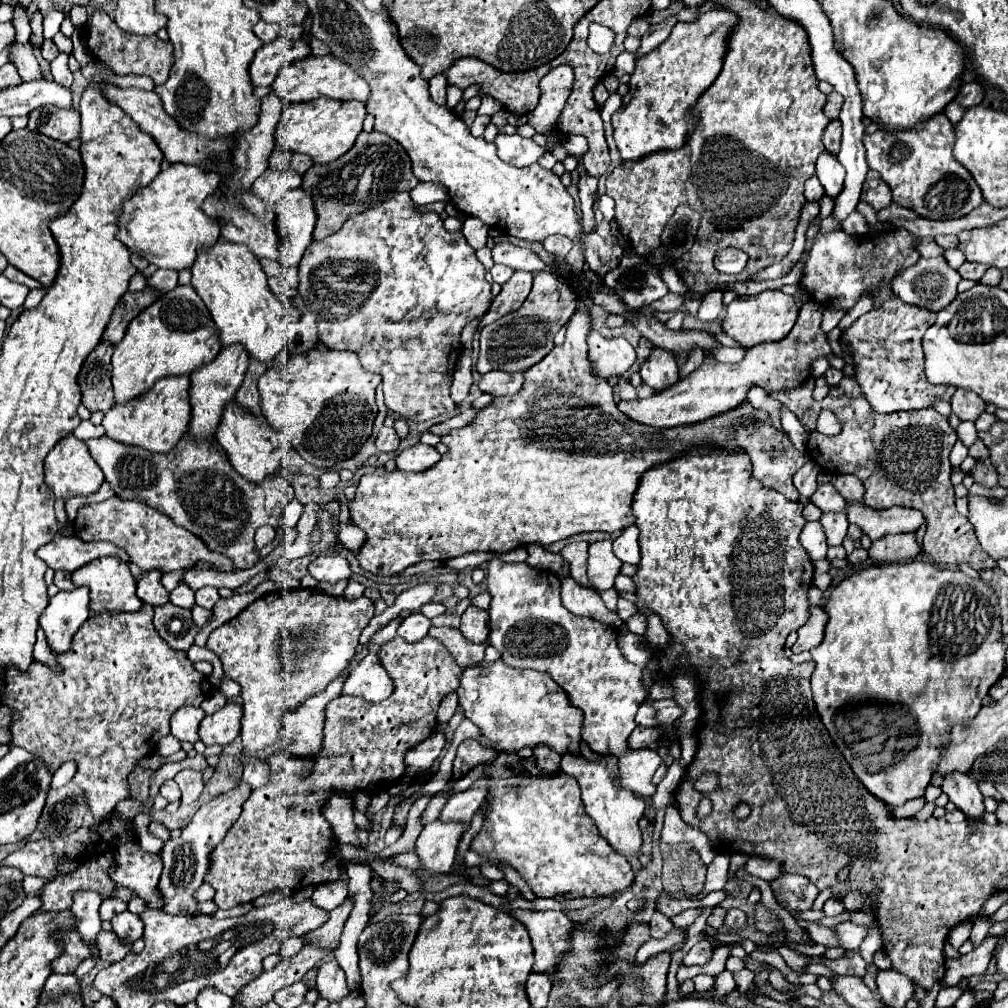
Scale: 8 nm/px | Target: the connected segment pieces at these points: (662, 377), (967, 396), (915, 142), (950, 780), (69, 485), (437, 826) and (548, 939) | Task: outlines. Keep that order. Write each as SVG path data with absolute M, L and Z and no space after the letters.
M654 348L650 358L642 364L640 376L642 382L654 388L656 392L674 386L678 382L678 364L674 360L674 354Z
M956 390L956 394L950 400L950 406L960 420L970 422L976 422L978 416L986 410L986 402L972 390Z
M934 114L926 122L918 122L910 130L884 130L864 134L868 168L876 170L890 186L898 206L914 210L924 218L954 218L972 212L984 202L982 192L970 172L952 156L954 132L952 122L944 114Z
M962 772L946 774L942 790L956 804L956 808L966 812L966 816L980 818L984 814L984 796L978 790L976 780L972 780L968 774Z
M72 434L66 436L64 440L60 440L50 450L50 454L46 456L46 462L44 462L44 474L46 474L48 488L54 492L54 498L62 498L62 500L76 498L76 496L90 496L104 482L104 474L102 474L100 466L96 466L86 444Z
M440 820L426 824L414 846L422 868L434 874L448 874L456 858L460 834L462 828L458 824L444 824Z
M510 910L510 914L520 920L534 946L534 972L552 974L556 968L558 954L566 952L570 946L566 942L572 922L564 912L538 912L538 910Z

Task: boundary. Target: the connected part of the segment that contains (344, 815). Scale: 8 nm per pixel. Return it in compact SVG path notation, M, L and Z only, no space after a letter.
M332 792L330 800L322 806L322 814L330 822L338 842L360 844L356 836L356 824L352 820L352 798L348 794Z

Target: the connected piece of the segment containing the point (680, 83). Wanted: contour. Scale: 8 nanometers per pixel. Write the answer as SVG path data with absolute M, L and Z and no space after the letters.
M726 8L698 14L698 18L694 22L678 22L672 28L672 34L668 36L666 42L662 42L656 50L652 50L650 54L636 60L636 70L630 80L634 94L632 94L630 102L622 108L622 112L618 110L612 116L614 140L616 140L616 146L624 160L638 160L638 158L658 152L658 150L676 150L686 142L686 136L694 128L694 120L692 120L692 114L688 112L688 108L720 74L724 56L728 50L728 34L732 32L732 28L738 22L740 22L740 18L732 10L726 10Z

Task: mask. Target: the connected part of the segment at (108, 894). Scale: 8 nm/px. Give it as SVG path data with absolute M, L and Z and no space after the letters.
M112 852L86 860L78 870L58 876L40 888L42 906L38 912L70 912L74 896L78 892L98 892L104 900L116 896L116 884L108 870L114 864Z

